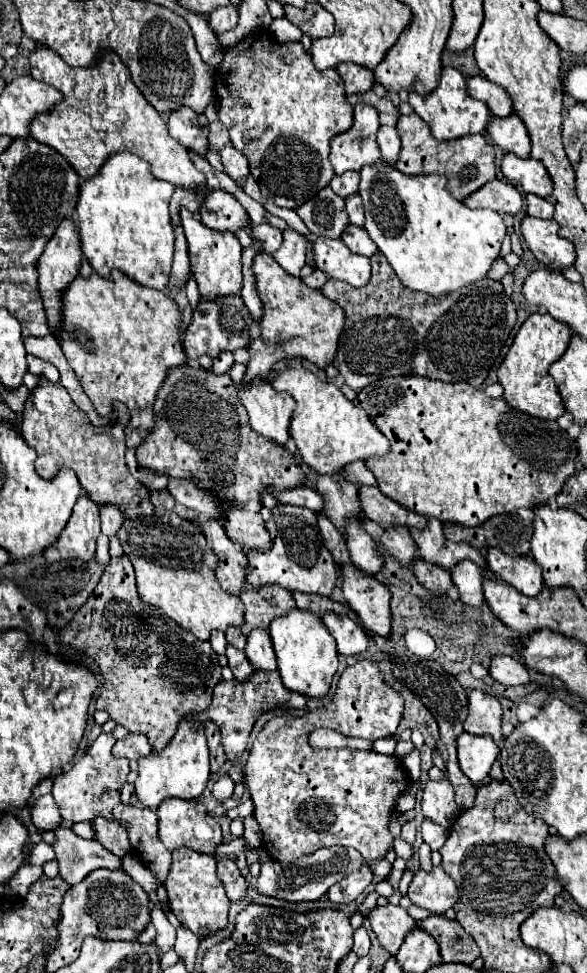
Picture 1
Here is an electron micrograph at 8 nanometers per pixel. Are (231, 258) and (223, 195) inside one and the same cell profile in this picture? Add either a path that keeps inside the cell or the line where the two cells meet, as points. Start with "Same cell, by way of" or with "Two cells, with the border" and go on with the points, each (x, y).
Two cells, with the border (197, 214), (197, 216), (201, 219), (201, 222), (203, 222), (205, 226), (208, 226), (213, 230), (229, 231), (235, 233)

